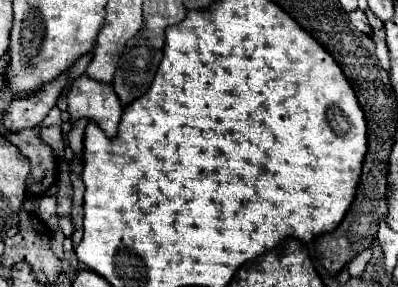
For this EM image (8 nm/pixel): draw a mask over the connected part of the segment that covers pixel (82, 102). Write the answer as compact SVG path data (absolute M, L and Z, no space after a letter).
M82 74L80 78L72 80L68 92L68 110L72 120L90 118L98 122L110 138L114 138L118 132L122 106L116 98L116 92L112 90L112 84Z

